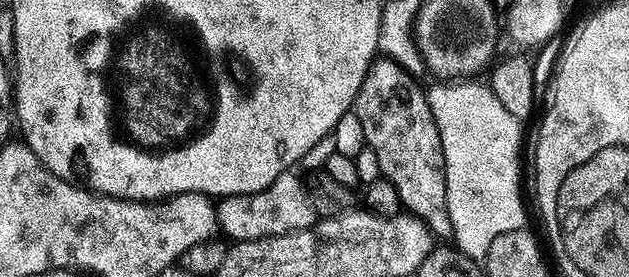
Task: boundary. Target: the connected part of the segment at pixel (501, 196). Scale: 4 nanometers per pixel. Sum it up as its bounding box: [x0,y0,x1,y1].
[427,80,527,260]

